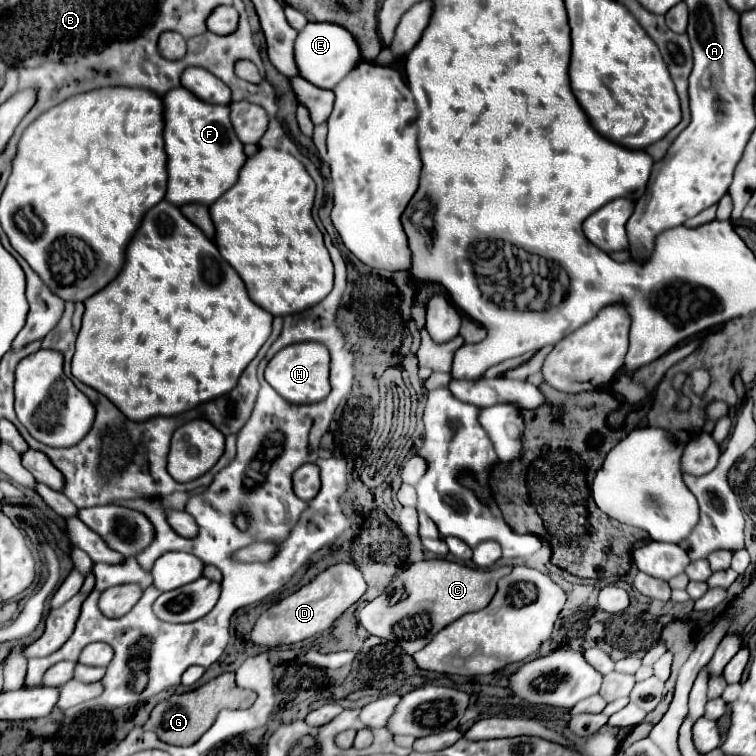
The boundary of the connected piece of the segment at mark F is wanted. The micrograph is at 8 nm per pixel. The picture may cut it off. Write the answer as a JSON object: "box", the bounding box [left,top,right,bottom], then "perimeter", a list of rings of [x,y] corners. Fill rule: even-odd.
{"box":[163,87,247,207],"perimeter":[[[177,87],[163,97],[165,103],[165,151],[167,151],[167,195],[165,201],[181,207],[187,203],[213,205],[227,189],[237,183],[247,157],[229,121],[227,105],[209,105]]]}

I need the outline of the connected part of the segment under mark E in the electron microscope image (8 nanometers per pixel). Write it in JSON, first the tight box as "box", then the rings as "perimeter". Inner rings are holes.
{"box":[295,23,361,89],"perimeter":[[[307,23],[297,37],[295,61],[303,79],[321,89],[333,89],[361,61],[361,51],[355,37],[345,27],[335,23]]]}

